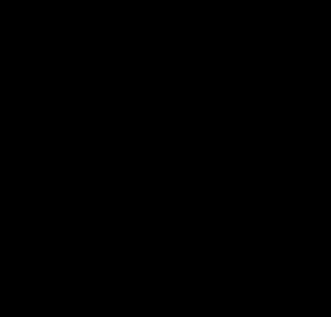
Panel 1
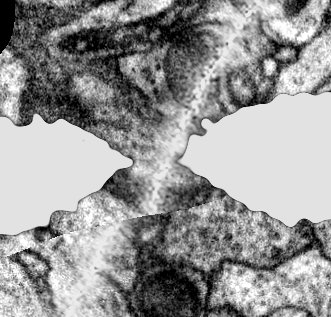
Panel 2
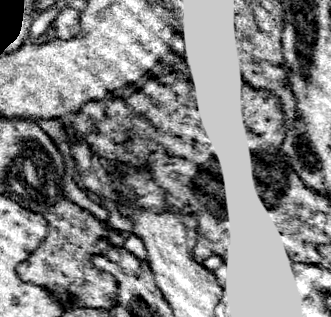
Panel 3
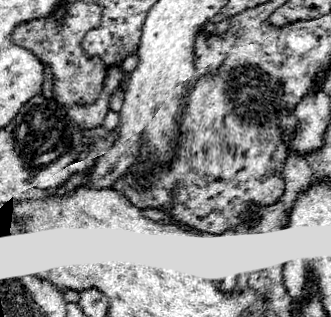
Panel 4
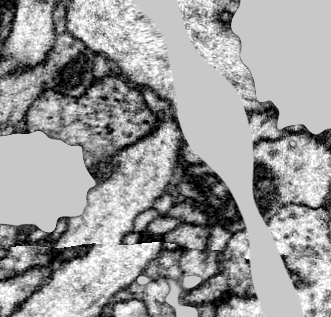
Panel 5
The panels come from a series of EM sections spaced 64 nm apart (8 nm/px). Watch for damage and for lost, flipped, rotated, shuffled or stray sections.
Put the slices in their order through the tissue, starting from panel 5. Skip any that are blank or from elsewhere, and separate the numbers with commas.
5, 4, 3, 2

